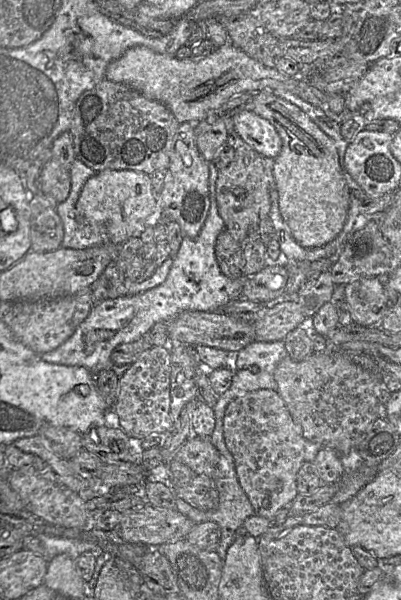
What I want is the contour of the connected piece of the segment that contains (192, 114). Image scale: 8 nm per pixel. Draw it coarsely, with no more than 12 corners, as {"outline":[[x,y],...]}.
{"outline":[[231,42],[185,59],[132,47],[109,81],[164,104],[180,124],[234,96],[289,91],[338,124],[328,94]]}

